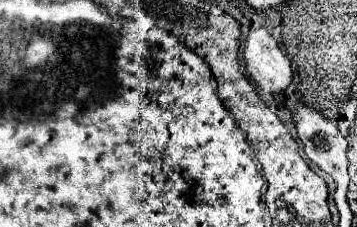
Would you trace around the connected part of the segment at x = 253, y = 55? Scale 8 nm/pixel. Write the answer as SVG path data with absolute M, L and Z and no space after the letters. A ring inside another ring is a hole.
M256 28L246 36L244 62L250 78L268 92L282 92L292 82L290 60L266 28Z

